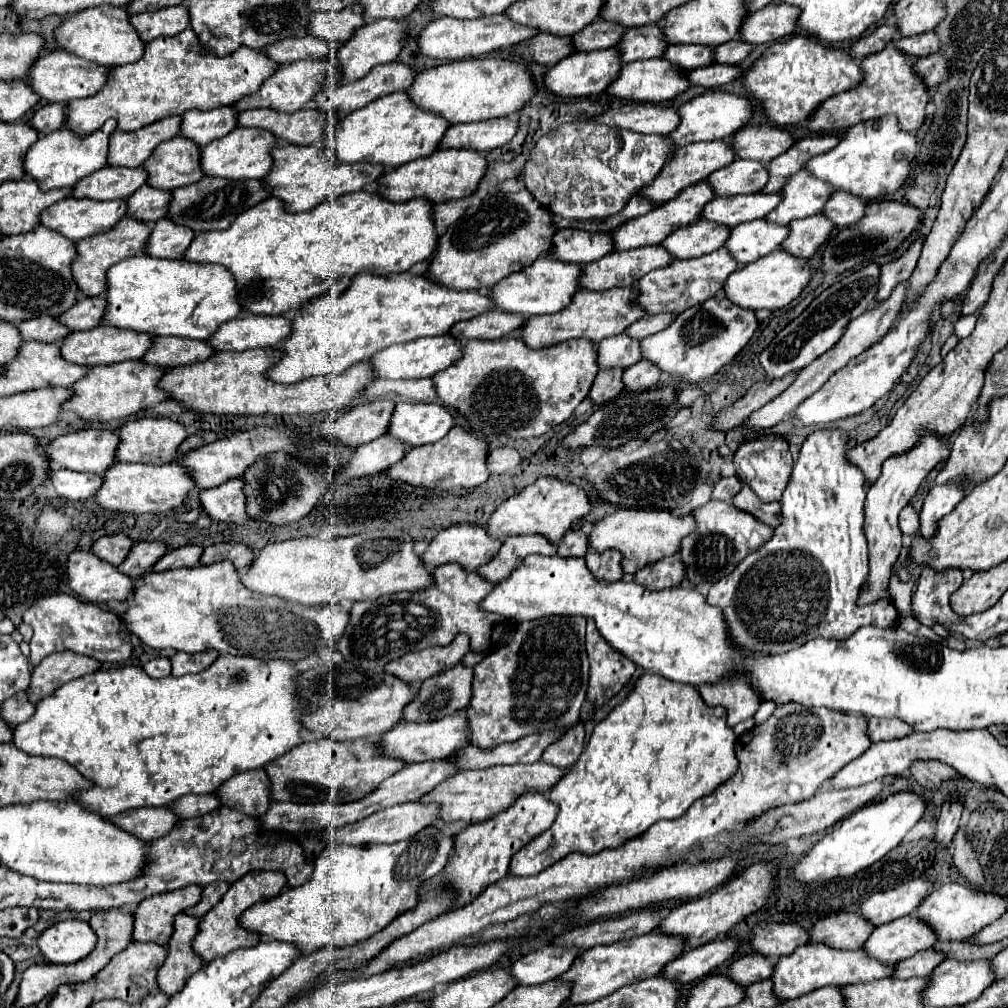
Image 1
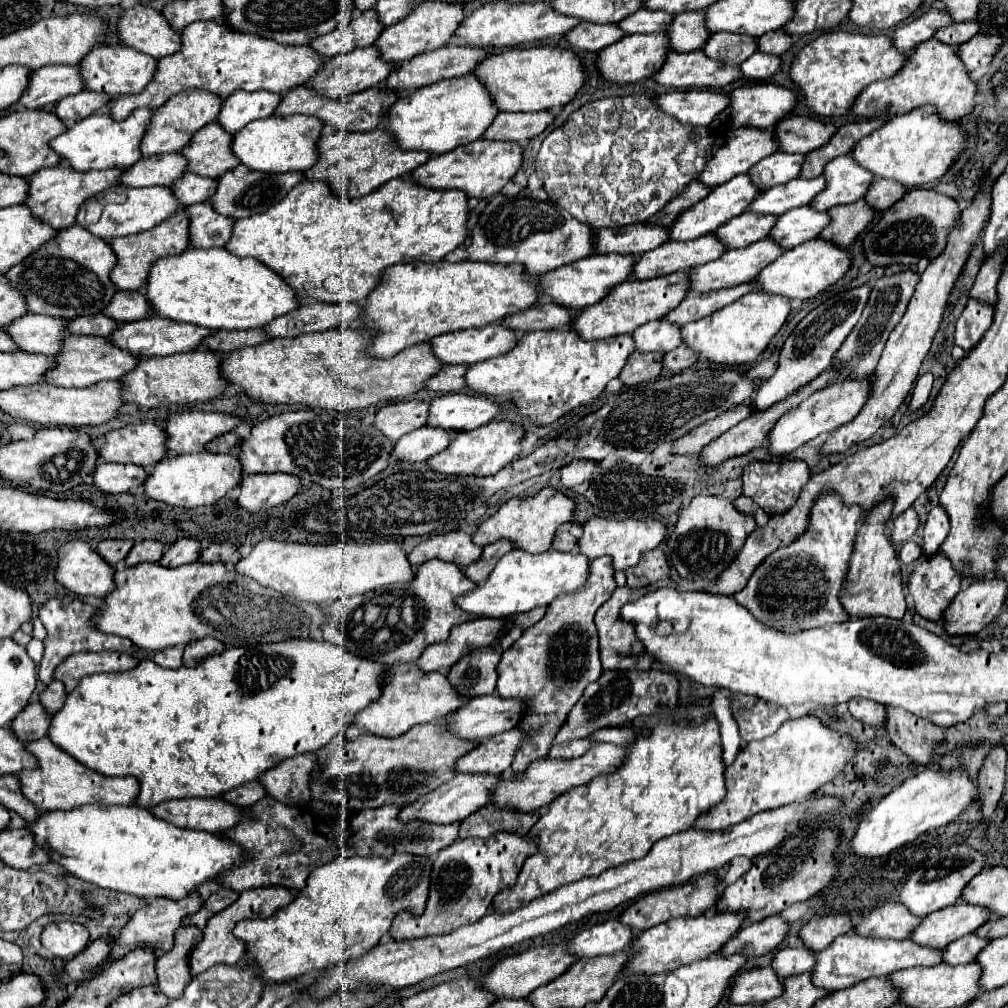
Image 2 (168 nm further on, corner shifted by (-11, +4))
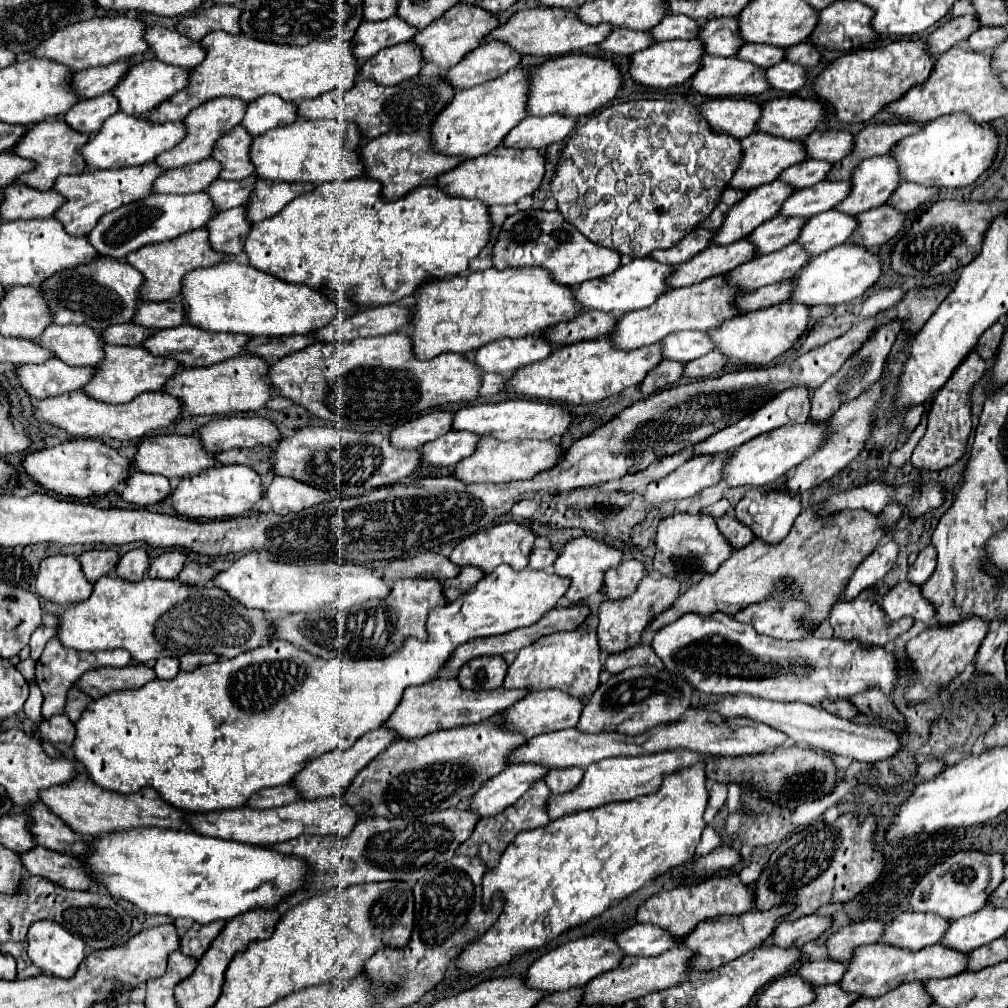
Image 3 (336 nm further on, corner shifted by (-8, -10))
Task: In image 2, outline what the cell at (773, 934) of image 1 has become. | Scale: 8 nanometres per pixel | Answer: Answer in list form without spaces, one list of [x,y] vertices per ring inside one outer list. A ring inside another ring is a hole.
[[[832,914],[832,916],[814,916],[802,930],[800,940],[814,952],[820,952],[832,944],[836,936],[848,934],[854,930],[850,916]]]

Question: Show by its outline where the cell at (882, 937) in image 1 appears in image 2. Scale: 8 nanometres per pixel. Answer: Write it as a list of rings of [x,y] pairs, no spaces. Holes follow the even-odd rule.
[[[958,902],[956,906],[948,906],[944,910],[936,910],[936,914],[926,916],[924,922],[914,930],[912,940],[924,946],[944,948],[960,936],[972,934],[982,924],[990,920],[992,912],[984,906],[972,906],[966,902]]]

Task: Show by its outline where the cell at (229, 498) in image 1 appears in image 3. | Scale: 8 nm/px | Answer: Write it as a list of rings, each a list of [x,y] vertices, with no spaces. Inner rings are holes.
[[[275,476],[265,486],[265,492],[263,492],[263,500],[267,500],[267,504],[271,506],[271,512],[275,514],[299,512],[303,508],[319,504],[323,498],[325,498],[325,492],[283,476]]]

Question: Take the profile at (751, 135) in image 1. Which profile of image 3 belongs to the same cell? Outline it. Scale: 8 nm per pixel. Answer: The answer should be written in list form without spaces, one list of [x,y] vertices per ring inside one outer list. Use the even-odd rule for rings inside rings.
[[[815,130],[803,140],[803,146],[809,160],[835,162],[843,160],[853,150],[853,136],[839,130]]]

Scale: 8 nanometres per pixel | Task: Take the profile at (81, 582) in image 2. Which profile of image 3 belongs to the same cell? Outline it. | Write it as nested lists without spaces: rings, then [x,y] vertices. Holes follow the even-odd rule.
[[[49,556],[41,560],[37,574],[37,594],[49,602],[69,606],[91,596],[93,586],[85,580],[77,556]]]

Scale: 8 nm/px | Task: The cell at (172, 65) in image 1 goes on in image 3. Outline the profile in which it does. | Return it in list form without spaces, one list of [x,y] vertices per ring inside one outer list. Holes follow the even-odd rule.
[[[209,32],[199,44],[205,48],[205,60],[197,68],[189,70],[189,84],[181,92],[175,92],[169,100],[161,102],[145,116],[145,120],[153,124],[177,122],[199,104],[221,96],[239,98],[243,102],[257,100],[265,94],[277,94],[287,102],[317,98],[333,88],[349,90],[359,72],[359,64],[351,56],[351,42],[341,40],[309,42],[305,46],[279,46],[253,40],[245,34],[235,36],[227,32]]]

